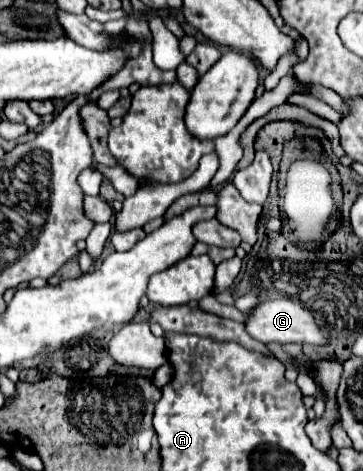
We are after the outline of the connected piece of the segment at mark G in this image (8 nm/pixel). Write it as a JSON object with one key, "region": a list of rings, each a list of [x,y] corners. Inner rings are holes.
{"region":[[[276,299],[274,301],[264,301],[260,305],[256,305],[250,315],[246,317],[246,333],[250,337],[254,337],[256,341],[262,343],[310,343],[310,345],[326,345],[328,343],[328,335],[322,333],[316,323],[314,317],[308,309],[304,309],[302,305],[296,305],[294,299]]]}

